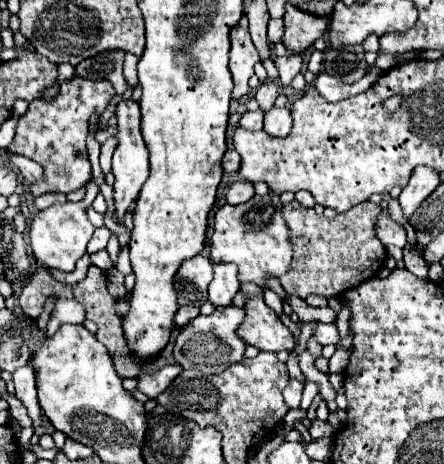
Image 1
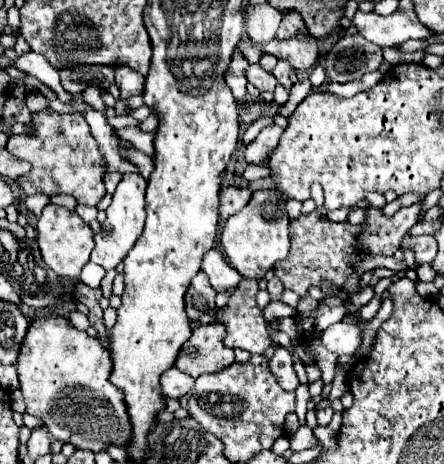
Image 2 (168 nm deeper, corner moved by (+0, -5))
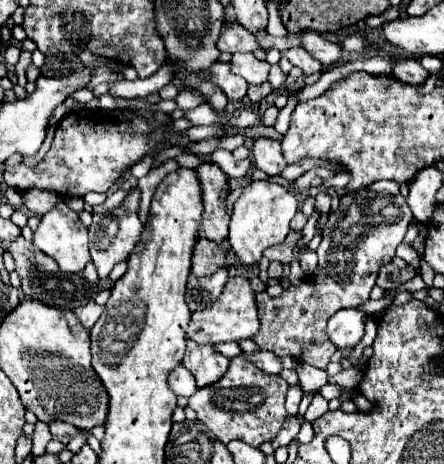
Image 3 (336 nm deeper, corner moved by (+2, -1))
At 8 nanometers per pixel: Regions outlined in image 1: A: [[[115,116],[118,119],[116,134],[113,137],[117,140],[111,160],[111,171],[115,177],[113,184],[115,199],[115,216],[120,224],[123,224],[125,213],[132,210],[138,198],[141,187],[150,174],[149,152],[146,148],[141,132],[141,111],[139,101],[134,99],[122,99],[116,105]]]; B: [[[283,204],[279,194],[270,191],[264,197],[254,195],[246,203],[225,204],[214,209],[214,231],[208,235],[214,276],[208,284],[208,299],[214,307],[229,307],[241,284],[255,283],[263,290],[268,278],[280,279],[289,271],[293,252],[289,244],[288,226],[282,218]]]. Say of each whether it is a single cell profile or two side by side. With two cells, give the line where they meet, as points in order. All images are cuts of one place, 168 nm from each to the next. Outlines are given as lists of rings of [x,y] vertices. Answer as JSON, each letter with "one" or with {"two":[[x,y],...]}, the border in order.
{"A":"one","B":{"two":[[213,264],[232,262],[236,266],[240,284]]}}

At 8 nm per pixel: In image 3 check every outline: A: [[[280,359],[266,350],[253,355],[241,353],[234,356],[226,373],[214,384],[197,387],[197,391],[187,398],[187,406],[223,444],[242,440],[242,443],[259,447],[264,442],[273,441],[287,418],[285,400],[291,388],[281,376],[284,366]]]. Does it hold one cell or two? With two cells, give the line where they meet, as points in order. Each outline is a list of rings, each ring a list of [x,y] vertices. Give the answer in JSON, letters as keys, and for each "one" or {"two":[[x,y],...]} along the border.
{"A":{"two":[[245,354],[263,371],[280,376]]}}

